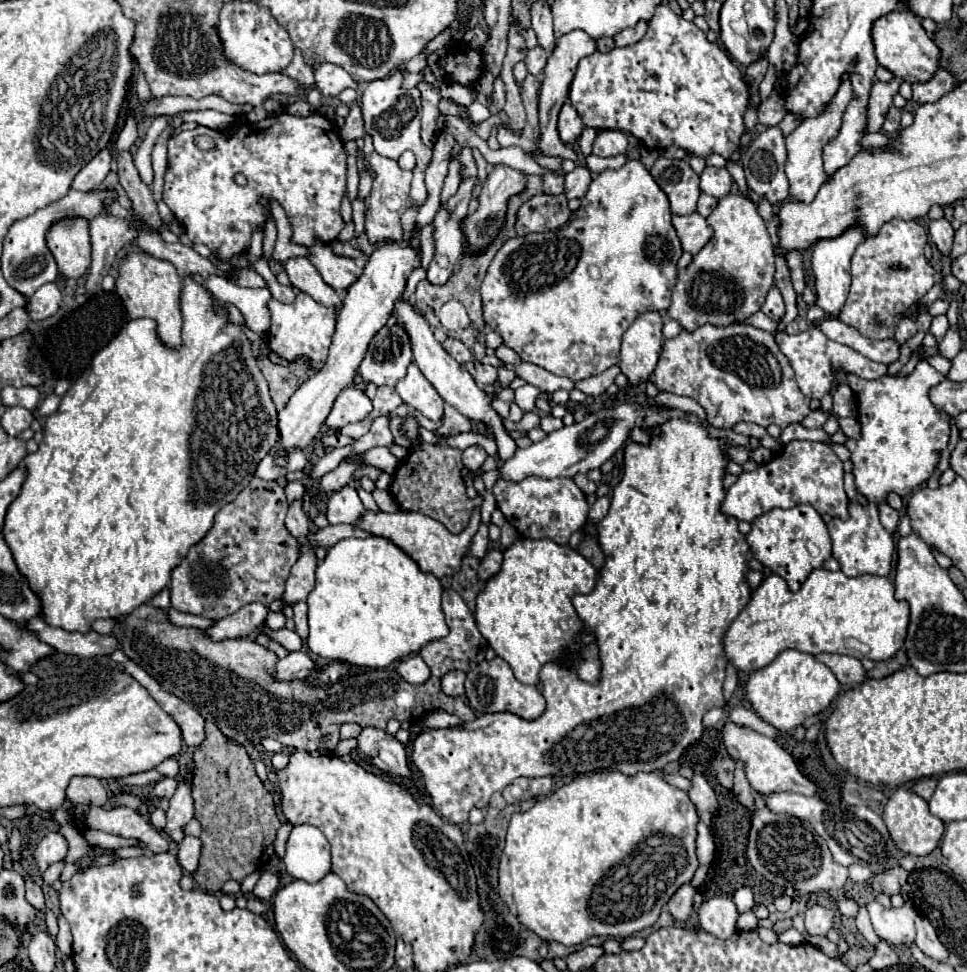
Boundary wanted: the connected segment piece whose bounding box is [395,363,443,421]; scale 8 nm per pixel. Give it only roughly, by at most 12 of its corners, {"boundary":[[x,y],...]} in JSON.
{"boundary":[[415,363],[395,389],[431,421],[443,417],[443,399]]}

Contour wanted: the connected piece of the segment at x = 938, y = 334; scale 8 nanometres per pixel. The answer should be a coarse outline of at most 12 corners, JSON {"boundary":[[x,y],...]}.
{"boundary":[[937,315],[929,331],[937,341],[945,337],[949,329],[947,317]]}

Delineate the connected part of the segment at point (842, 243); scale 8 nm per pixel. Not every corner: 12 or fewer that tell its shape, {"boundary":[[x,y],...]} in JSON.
{"boundary":[[861,225],[811,247],[817,305],[837,315],[851,285]]}

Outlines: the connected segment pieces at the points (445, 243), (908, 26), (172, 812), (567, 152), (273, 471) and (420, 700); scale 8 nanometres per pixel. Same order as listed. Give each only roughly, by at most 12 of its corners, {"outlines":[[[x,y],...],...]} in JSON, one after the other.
{"outlines":[[[467,177],[433,219],[427,279],[443,285],[463,255],[461,219],[479,177]],[[911,11],[871,29],[879,65],[907,83],[929,81],[939,47]],[[181,779],[169,799],[165,831],[183,839],[181,827],[195,815],[191,781]],[[583,31],[557,39],[543,69],[537,153],[577,161],[557,133],[577,63],[595,53]],[[267,455],[257,465],[257,477],[275,481],[288,471]],[[143,603],[119,649],[239,745],[333,753],[347,721],[443,709],[393,667],[331,687],[271,679],[275,653]]]}

